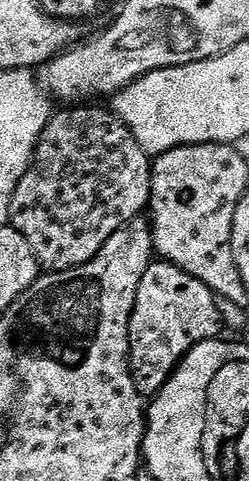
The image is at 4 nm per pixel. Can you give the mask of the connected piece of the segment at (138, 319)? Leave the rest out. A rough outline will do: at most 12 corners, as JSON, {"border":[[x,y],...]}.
{"border":[[152,261],[128,325],[140,395],[222,323],[212,289]]}

